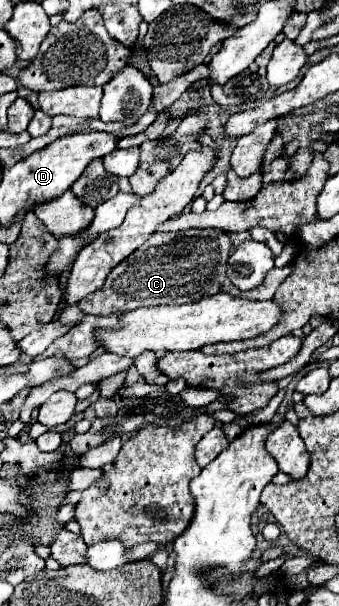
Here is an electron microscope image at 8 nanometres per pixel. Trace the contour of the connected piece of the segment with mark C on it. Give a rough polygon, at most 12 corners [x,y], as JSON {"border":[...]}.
{"border":[[220,229],[156,233],[80,301],[88,315],[272,299],[292,265],[247,293]]}

